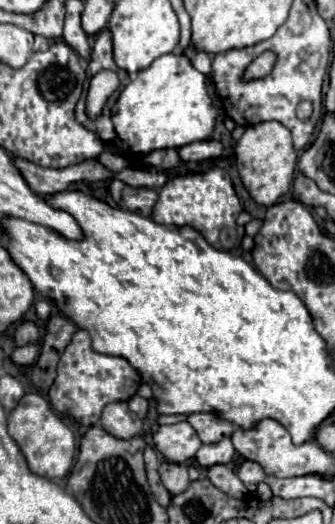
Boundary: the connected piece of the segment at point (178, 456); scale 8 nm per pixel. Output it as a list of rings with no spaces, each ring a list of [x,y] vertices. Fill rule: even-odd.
[[[188,422],[160,426],[160,430],[154,436],[154,444],[168,462],[178,462],[178,464],[190,460],[202,446],[198,434]]]

